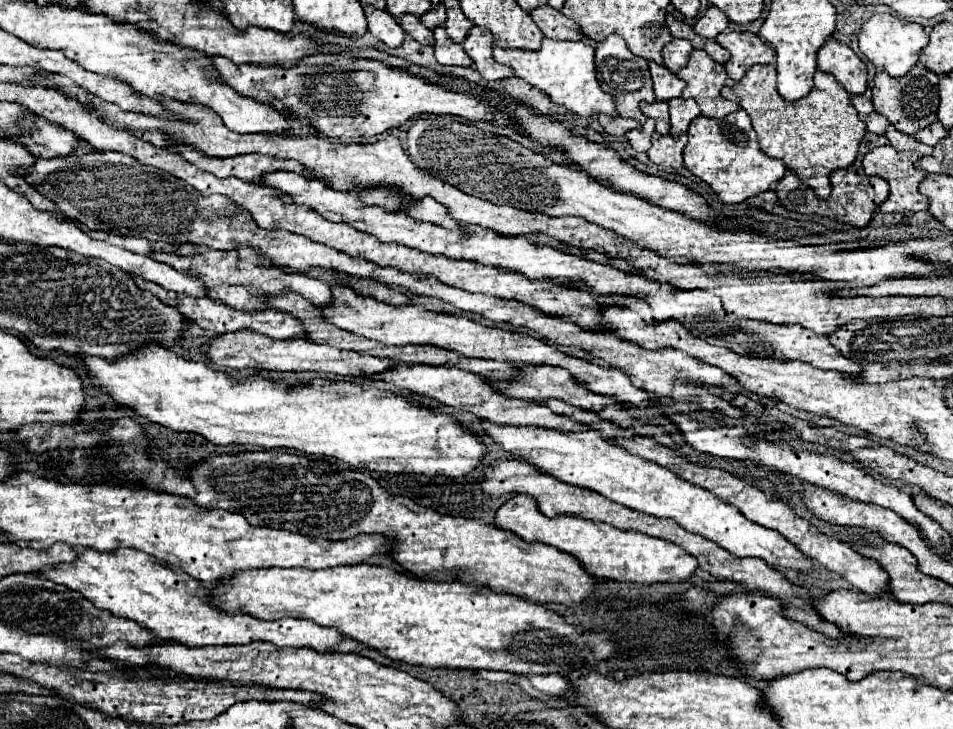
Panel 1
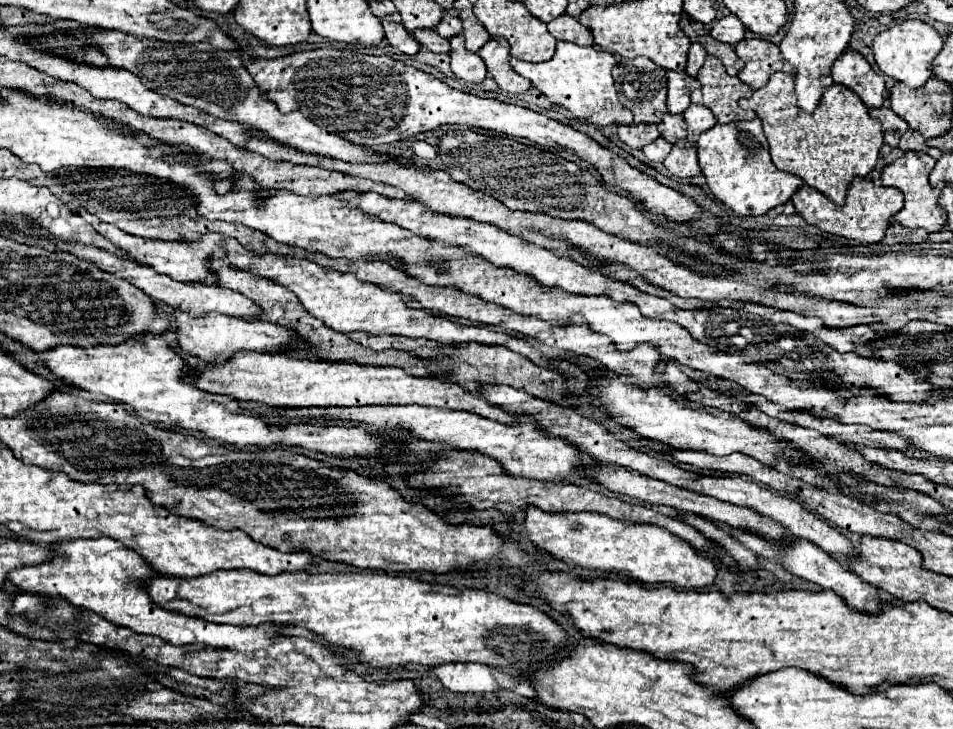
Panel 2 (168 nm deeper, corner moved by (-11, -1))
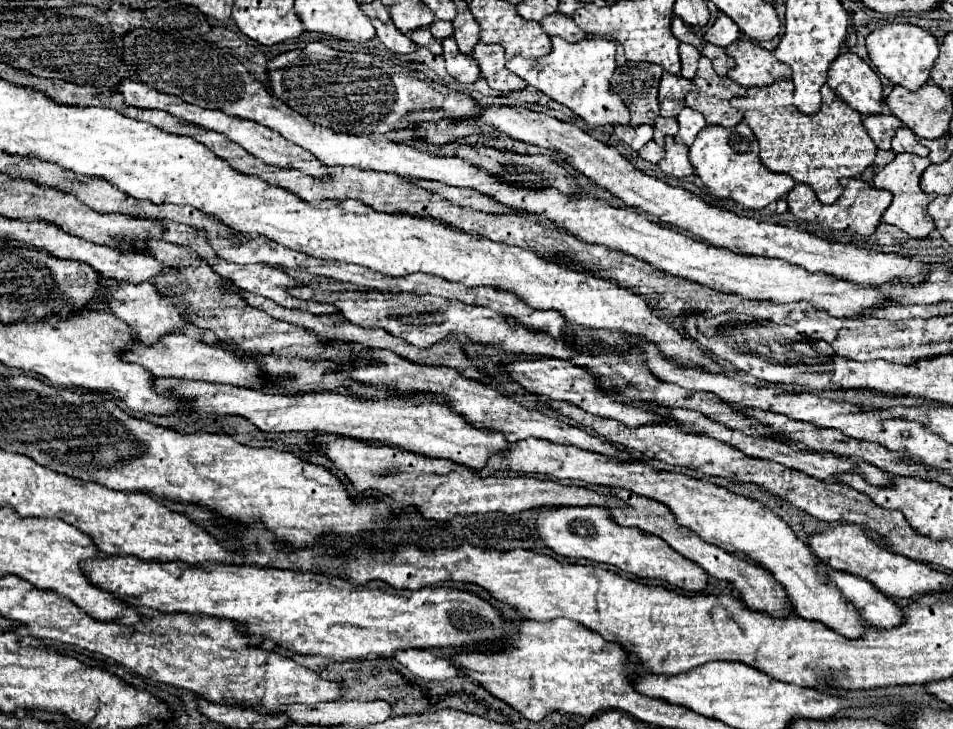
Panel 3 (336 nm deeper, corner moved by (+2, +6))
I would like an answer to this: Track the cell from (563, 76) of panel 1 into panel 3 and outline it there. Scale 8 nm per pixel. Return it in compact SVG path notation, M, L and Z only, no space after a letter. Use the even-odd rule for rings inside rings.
M552 36L552 52L526 60L522 56L514 56L506 60L506 68L526 80L530 86L538 88L552 100L564 104L570 108L576 116L586 120L592 126L604 126L604 124L628 124L630 114L624 106L622 98L610 90L610 78L616 68L616 44L612 40L604 38L592 38L592 40L580 40L580 42L566 42L558 36Z

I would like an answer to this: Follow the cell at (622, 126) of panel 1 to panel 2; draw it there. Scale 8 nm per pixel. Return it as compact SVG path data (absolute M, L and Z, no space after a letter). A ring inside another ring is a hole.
M619 125L619 139L631 149L643 149L659 137L657 125Z

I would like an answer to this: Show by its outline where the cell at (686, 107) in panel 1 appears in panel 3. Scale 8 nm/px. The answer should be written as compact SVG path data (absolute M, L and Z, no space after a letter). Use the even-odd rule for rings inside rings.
M686 106L686 108L682 108L682 112L676 118L678 118L678 124L680 124L680 130L678 130L678 134L674 138L676 138L676 142L690 146L694 142L696 134L706 126L704 116Z

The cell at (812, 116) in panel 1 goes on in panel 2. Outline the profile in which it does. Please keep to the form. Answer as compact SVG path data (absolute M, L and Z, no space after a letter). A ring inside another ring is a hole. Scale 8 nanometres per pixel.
M775 73L765 87L753 91L749 101L741 99L739 105L753 109L761 119L775 167L799 175L809 187L821 191L837 205L845 203L851 179L869 175L877 165L883 145L881 123L869 115L859 95L847 87L827 87L819 107L813 113L805 113L795 103L793 75Z

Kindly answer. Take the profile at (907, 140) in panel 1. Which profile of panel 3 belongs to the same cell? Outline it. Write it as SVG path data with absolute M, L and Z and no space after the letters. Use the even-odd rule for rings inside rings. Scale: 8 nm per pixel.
M898 128L892 138L892 150L898 152L912 152L918 156L928 156L928 148L918 142L918 136L908 128Z

